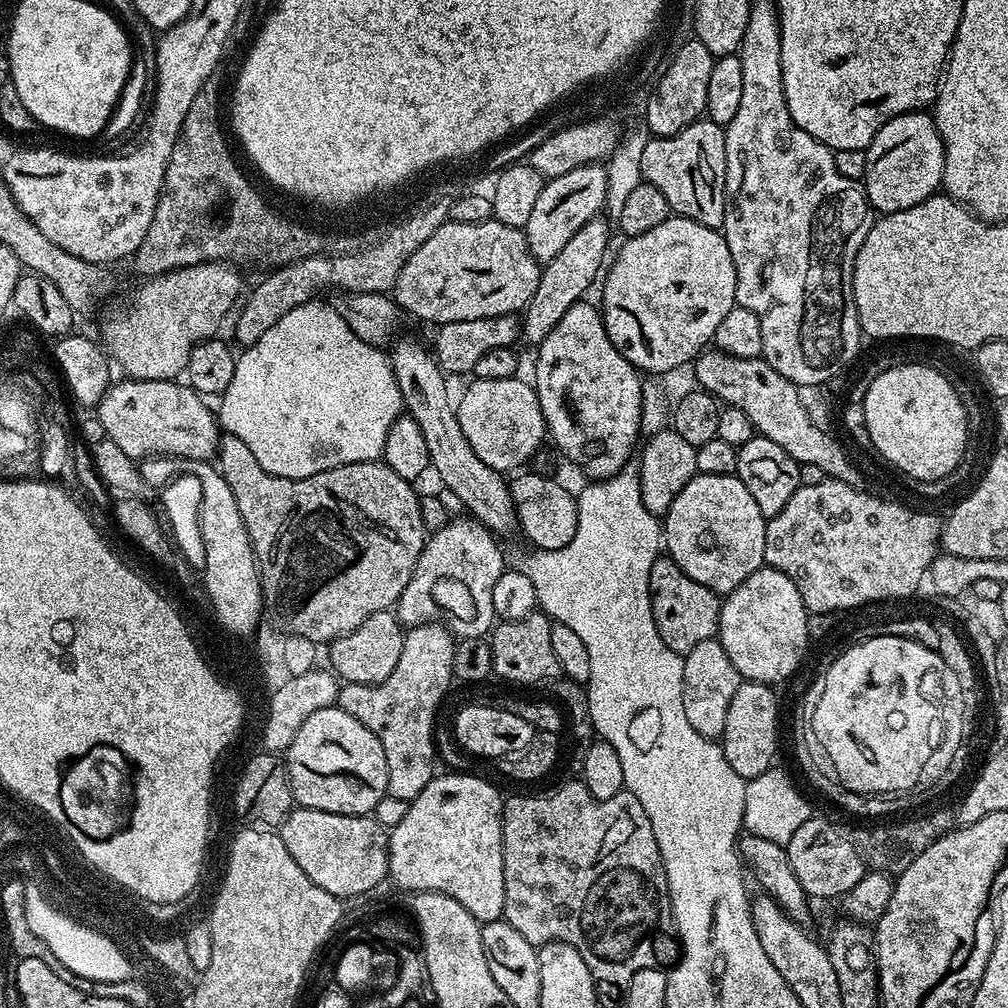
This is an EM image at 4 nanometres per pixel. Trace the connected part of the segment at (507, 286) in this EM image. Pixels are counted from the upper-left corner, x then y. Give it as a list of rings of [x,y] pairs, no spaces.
[[[495,218],[482,222],[447,222],[435,230],[402,266],[394,285],[394,299],[405,313],[417,316],[433,326],[491,316],[507,316],[527,308],[540,281],[542,268],[530,254],[523,231],[511,228]]]

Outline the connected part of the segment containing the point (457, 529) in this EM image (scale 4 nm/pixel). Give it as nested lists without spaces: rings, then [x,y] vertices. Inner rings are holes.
[[[455,518],[449,519],[447,522],[440,525],[425,539],[424,549],[422,554],[418,558],[416,563],[416,573],[412,575],[412,581],[406,586],[406,590],[402,590],[400,599],[398,601],[398,609],[400,608],[400,616],[398,612],[398,620],[401,625],[404,626],[420,626],[425,622],[431,621],[432,616],[436,612],[436,604],[442,611],[448,612],[447,623],[450,625],[451,631],[455,633],[457,637],[463,638],[466,636],[482,636],[487,637],[489,633],[493,631],[494,621],[497,619],[496,611],[494,610],[494,582],[498,582],[498,578],[504,571],[506,571],[506,556],[500,553],[500,548],[496,545],[497,537],[493,533],[489,532],[479,520],[473,520],[471,518],[465,518],[465,520],[455,520]]]

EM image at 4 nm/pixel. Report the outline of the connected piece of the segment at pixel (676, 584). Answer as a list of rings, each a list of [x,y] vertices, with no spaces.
[[[657,558],[654,566],[650,566],[650,598],[658,634],[662,634],[662,642],[666,642],[670,650],[683,654],[694,650],[698,642],[706,642],[717,635],[721,597],[702,586],[702,582],[694,582],[694,578],[683,572],[671,558]]]

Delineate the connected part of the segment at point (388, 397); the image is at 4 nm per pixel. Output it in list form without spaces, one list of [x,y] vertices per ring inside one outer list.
[[[311,299],[308,303],[296,306],[288,314],[282,316],[270,327],[256,342],[245,347],[237,355],[234,378],[231,379],[230,386],[222,393],[219,401],[218,420],[225,433],[237,436],[246,446],[250,446],[250,451],[254,453],[254,458],[258,458],[258,466],[275,476],[282,478],[310,478],[322,470],[337,468],[343,464],[353,464],[354,462],[366,462],[367,460],[380,460],[384,454],[386,446],[386,434],[390,426],[396,421],[397,416],[402,412],[402,401],[400,399],[400,387],[396,381],[396,375],[392,372],[392,366],[387,355],[384,356],[377,345],[366,342],[346,326],[346,322],[337,314],[335,307],[331,303],[319,304],[319,299]]]

